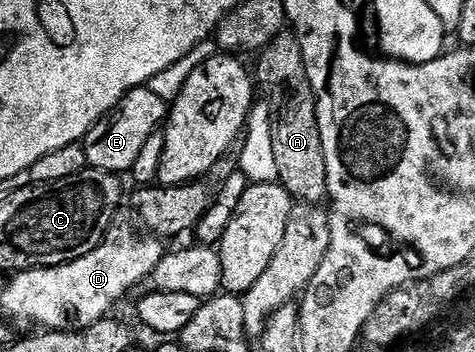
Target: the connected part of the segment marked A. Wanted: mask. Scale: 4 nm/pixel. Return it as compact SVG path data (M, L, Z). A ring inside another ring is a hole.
M283 31L279 37L272 39L268 48L257 54L256 61L258 61L256 85L271 109L271 145L278 171L278 181L289 191L295 202L317 206L322 203L322 200L325 202L328 197L326 188L328 167L324 163L324 143L320 139L316 95L312 91L312 83L308 79L308 71L304 67L304 55L300 51L300 43L293 32Z

